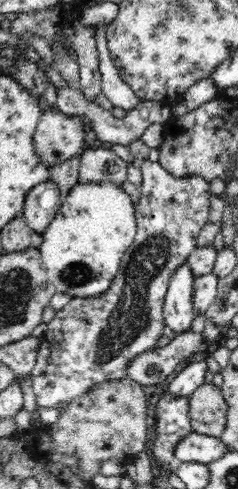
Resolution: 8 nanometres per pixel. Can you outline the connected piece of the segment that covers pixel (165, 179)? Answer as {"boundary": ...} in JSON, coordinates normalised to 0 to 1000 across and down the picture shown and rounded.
{"boundary":[[[597,327],[580,335],[597,352],[592,403],[567,423],[571,474],[559,499],[534,507],[508,534],[508,548],[483,562],[466,585],[424,603],[361,611],[303,607],[231,646],[197,658],[181,706],[164,710],[155,740],[126,763],[134,798],[151,828],[181,834],[248,834],[378,802],[395,787],[445,777],[508,777],[538,771],[542,738],[597,720],[660,708],[660,695],[685,683],[697,654],[685,646],[685,622],[702,577],[727,556],[782,536],[807,511],[828,507],[828,483],[845,466],[878,454],[882,405],[878,368],[832,356],[735,360],[676,342],[664,331]]]}

